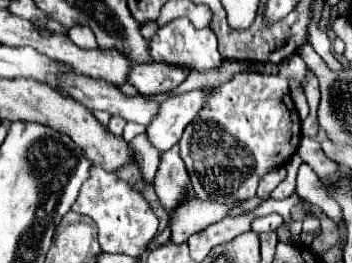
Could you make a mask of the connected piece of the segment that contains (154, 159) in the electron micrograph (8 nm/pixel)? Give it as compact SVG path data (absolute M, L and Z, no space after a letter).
M137 135L133 141L129 141L133 153L135 153L135 163L141 171L141 177L143 177L143 183L145 185L153 185L153 179L155 179L155 173L157 173L157 167L159 167L159 153L155 147L151 147L147 135Z

